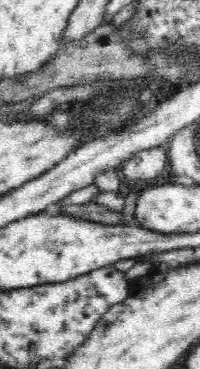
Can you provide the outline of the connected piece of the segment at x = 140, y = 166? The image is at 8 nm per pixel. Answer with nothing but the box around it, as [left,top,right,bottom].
[121,146,168,182]

